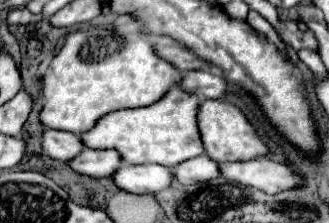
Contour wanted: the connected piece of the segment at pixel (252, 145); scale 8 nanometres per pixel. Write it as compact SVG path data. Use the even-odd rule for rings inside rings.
M205 100L199 106L197 112L197 124L199 134L203 140L203 148L207 156L215 162L235 162L235 160L251 160L257 156L263 156L267 152L265 144L259 140L257 132L249 124L249 120L243 116L239 108L233 104L227 104L223 100Z

